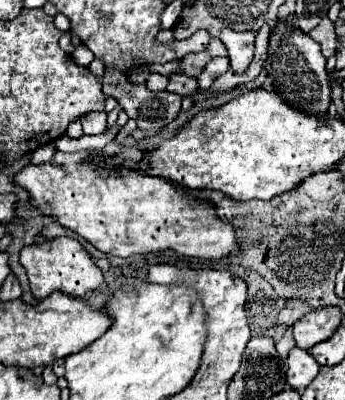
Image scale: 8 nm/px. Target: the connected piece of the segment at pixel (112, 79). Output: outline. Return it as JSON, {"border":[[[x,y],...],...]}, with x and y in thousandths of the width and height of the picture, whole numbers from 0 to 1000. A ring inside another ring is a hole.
{"border":[[[304,170],[299,185],[296,225],[345,255],[409,325],[467,325],[507,300],[525,275],[525,240],[438,230],[420,210],[380,210],[351,180],[316,180],[316,170]]]}

